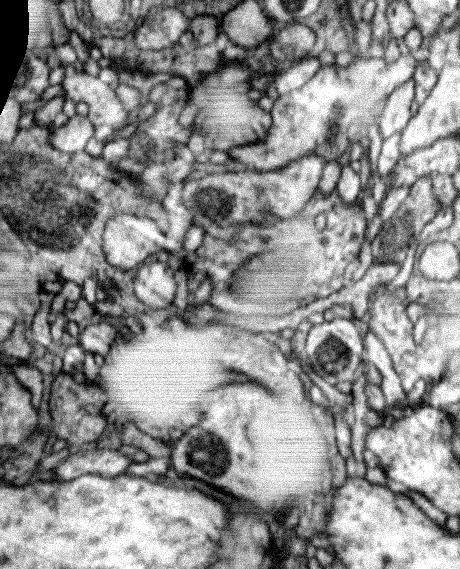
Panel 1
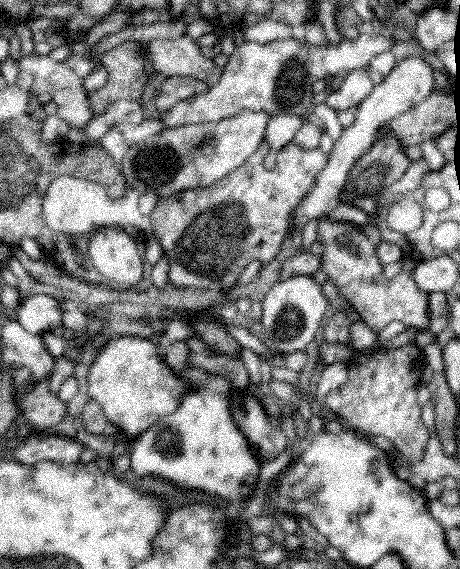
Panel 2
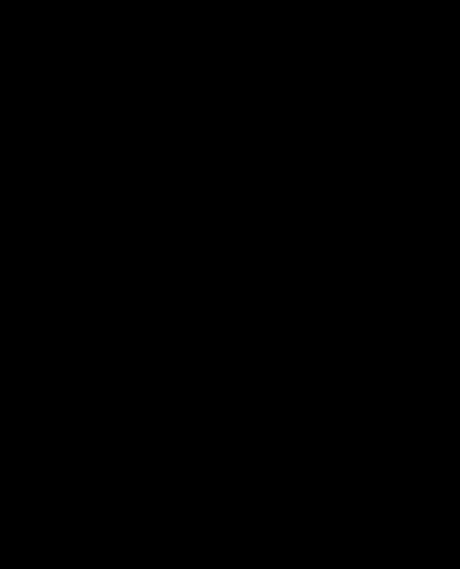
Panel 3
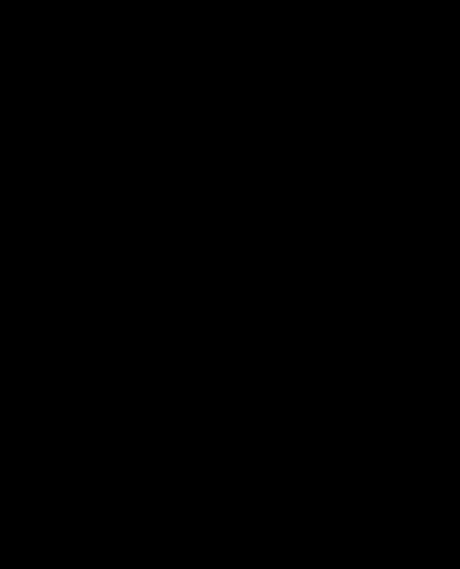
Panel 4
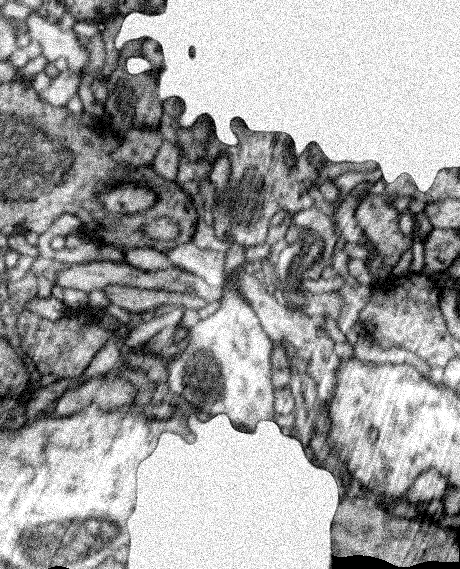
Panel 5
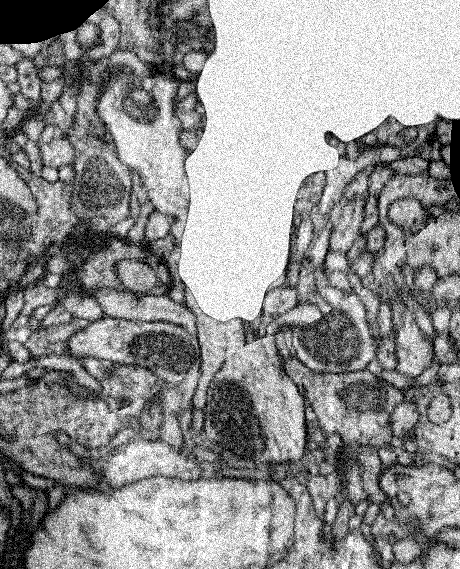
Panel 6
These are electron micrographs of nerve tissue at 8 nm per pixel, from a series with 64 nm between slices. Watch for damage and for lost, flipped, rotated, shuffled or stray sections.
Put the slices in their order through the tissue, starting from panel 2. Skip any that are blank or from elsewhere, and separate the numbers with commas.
2, 1, 5, 6

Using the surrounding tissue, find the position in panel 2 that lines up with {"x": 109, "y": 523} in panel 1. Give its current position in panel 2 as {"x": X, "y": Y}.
{"x": 71, "y": 510}

